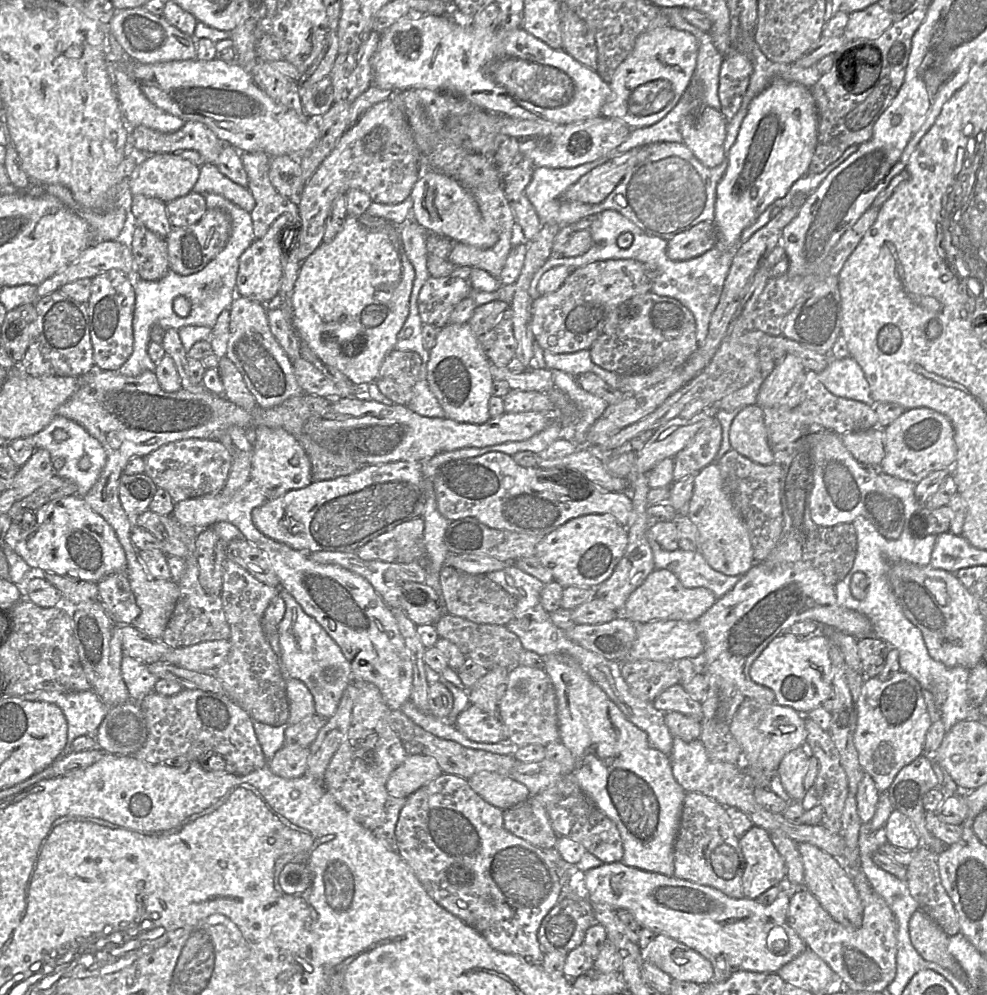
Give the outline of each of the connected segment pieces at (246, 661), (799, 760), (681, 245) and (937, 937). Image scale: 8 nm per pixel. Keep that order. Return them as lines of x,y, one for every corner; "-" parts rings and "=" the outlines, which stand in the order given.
230,560
224,562
224,576
221,591
222,606
229,624
231,634
230,651
223,662
214,671
215,677
222,683
230,699
237,703
256,722
271,726
286,725
289,717
289,700
286,691
286,678
279,658
271,649
263,631
263,617
272,599
279,596
280,588
268,586
245,569
=
806,746
787,753
780,762
776,776
791,800
801,802
804,795
804,777
808,770
810,753
=
701,222
667,242
667,256
670,260
688,260
716,246
717,229
714,222
=
921,908
910,917
909,935
913,947
925,960
940,965
959,979
965,979
961,965
948,951
949,936

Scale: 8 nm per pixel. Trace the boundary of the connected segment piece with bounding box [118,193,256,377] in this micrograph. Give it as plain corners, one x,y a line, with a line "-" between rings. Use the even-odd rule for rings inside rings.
214,193
201,194
206,199
208,208
225,211
231,219
231,235
226,246
203,269
189,275
180,275
172,270
157,281
148,281
139,277
138,273
128,273
135,291
135,307
133,314
133,352
128,360
119,368
119,373
135,377
145,371
155,371
154,363
148,353
151,342
150,330
159,325
165,330
180,329
186,326
206,326
214,328
221,312
229,309
236,296
236,279
239,269
239,258
256,239
253,232
251,213
235,205
221,195
-
178,296
185,296
191,303
191,312
181,317
174,312
173,301

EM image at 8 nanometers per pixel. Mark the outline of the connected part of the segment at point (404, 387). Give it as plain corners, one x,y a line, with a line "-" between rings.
393,349
384,358
376,384
394,404
406,405
412,398
422,360
418,353

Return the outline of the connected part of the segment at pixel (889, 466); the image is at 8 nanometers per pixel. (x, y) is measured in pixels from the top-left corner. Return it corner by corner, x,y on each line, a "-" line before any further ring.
930,408
906,410
883,429
885,456
878,467
880,472
917,484
931,472
950,469
957,458
954,428
943,414

